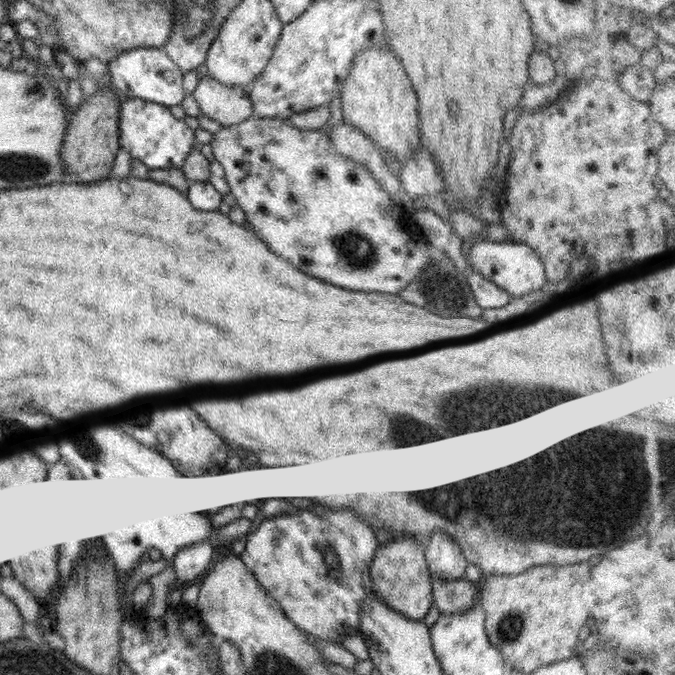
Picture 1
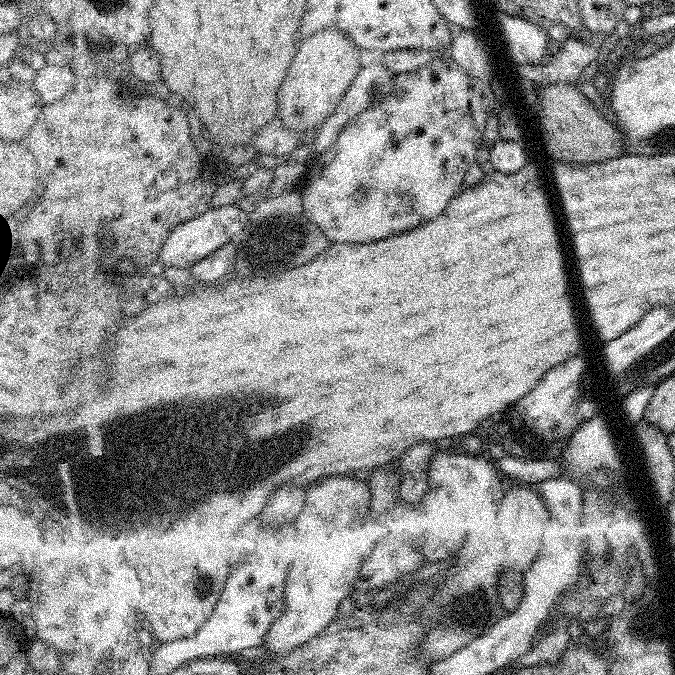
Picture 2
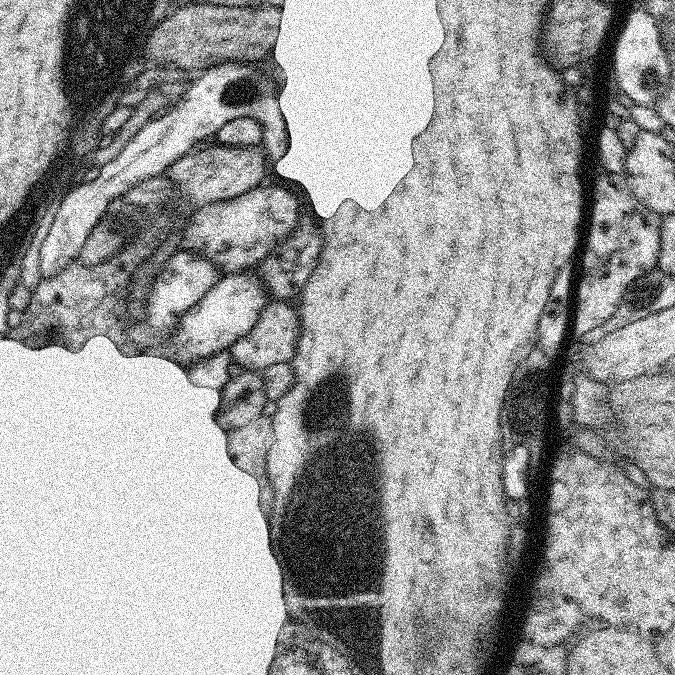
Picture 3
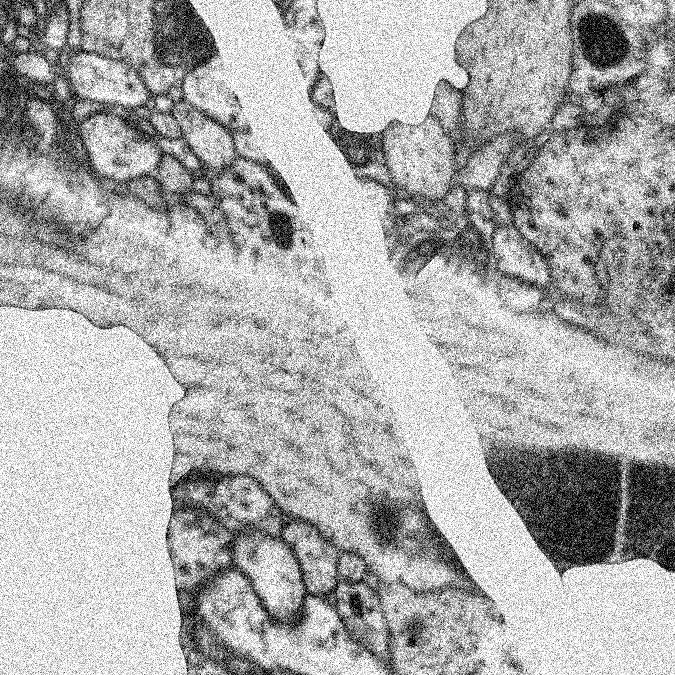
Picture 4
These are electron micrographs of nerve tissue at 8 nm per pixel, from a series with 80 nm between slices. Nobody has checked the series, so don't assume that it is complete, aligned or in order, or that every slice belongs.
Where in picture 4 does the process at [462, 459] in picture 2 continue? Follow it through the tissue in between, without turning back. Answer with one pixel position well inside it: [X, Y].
[193, 550]

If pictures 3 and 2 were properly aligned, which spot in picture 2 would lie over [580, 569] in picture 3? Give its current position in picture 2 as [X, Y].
[99, 186]

